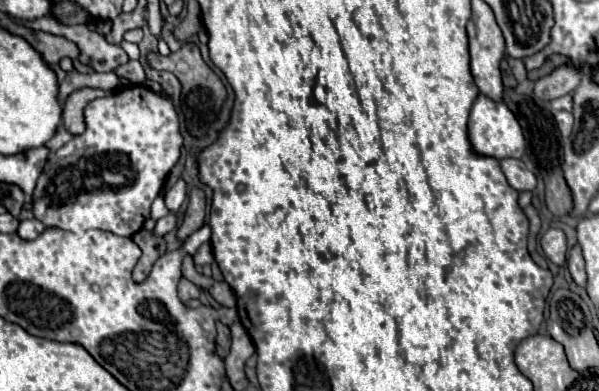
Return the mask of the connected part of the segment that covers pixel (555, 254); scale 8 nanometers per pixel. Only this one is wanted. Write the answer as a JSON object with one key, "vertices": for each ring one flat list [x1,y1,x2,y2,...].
{"vertices":[[548,229,542,239,540,239,540,245,542,245,542,251,544,255,556,263,556,265,562,265,566,261,566,237,560,229]]}

